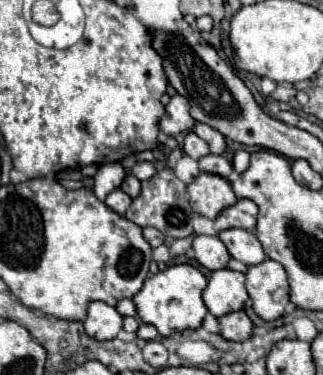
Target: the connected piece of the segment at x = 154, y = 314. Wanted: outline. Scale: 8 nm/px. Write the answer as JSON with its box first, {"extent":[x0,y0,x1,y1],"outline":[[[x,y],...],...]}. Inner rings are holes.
{"extent":[133,265,209,337],"outline":[[[173,265],[165,271],[159,271],[157,275],[145,279],[143,289],[133,297],[137,305],[137,313],[141,321],[153,323],[159,331],[159,335],[169,337],[175,331],[183,333],[185,329],[197,329],[201,327],[205,315],[209,313],[201,293],[207,287],[207,277],[193,265]]]}

